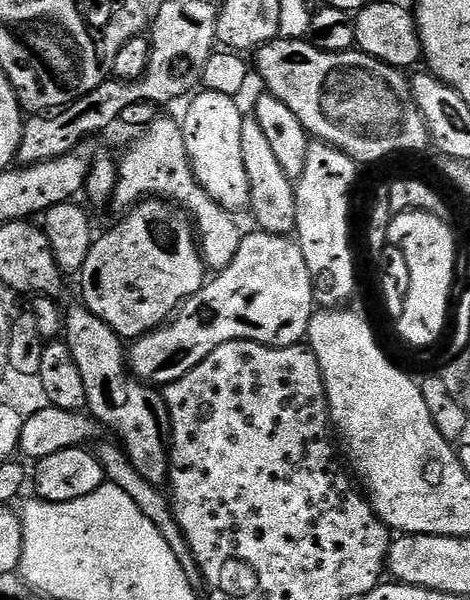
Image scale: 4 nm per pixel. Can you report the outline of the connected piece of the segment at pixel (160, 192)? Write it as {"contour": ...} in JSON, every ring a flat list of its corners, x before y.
{"contour":[[177,119,152,121,143,130,142,137,127,150,126,157,121,157,118,166,118,185,114,191,114,199,112,201,113,207,116,206,122,208,121,210,129,210,147,198,173,200,175,204,181,206,190,215,190,219,196,229,196,239,200,245,202,258,207,269,221,270,227,268,232,262,232,258,236,258,236,250,240,250,240,242,244,235,243,229,238,229,238,224,234,221,237,219,231,213,225,212,216,202,212,202,212,198,208,198,204,186,200,186,200,182,190,165,188,146,184,144,182,126]]}

